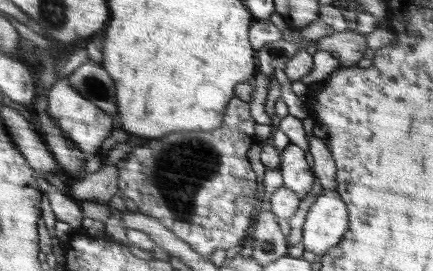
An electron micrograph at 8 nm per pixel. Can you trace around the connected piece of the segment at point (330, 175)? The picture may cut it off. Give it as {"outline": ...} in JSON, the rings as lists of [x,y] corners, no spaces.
{"outline":[[[313,137],[309,141],[309,152],[314,159],[313,173],[324,190],[337,189],[337,165],[327,143]]]}

